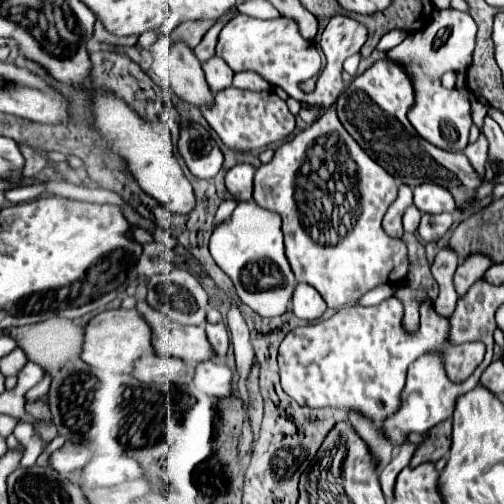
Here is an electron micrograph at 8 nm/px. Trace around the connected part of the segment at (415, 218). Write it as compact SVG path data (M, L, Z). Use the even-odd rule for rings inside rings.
M410 205L408 211L404 213L404 231L406 231L406 233L416 233L416 231L418 231L420 217L422 217L422 213L420 213L414 205Z

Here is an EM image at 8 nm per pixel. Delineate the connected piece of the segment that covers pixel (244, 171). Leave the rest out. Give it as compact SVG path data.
M244 163L236 165L226 173L226 189L238 199L238 201L252 201L252 177L254 167Z

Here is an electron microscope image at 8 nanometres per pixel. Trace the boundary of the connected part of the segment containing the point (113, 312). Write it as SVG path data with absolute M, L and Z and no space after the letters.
M108 309L108 311L98 313L86 325L82 357L90 365L102 363L108 369L114 369L120 373L130 373L138 359L142 359L144 355L150 355L154 351L152 339L154 339L154 333L152 333L150 325L144 321L144 317L136 309Z

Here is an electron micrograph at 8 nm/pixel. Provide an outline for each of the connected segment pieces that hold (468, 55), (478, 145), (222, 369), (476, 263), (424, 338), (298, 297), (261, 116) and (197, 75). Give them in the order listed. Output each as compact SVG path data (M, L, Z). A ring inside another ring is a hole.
M442 9L434 11L432 23L418 31L408 35L400 45L388 51L388 57L402 63L406 71L414 77L414 89L416 89L416 103L414 109L408 113L408 119L412 127L436 145L438 149L450 151L450 153L462 153L468 145L468 131L472 125L470 117L470 93L466 89L444 89L440 85L442 71L454 69L454 67L468 67L472 61L474 51L474 37L476 37L476 23L474 19L456 9Z
M480 133L478 141L468 145L468 149L464 151L464 155L476 165L476 171L480 171L484 175L484 165L488 161L488 139Z
M210 359L210 361L202 361L196 367L194 385L212 397L230 397L232 377L234 371L222 359Z
M472 253L464 259L464 263L458 265L456 275L454 275L454 287L458 291L458 295L464 295L464 291L468 291L468 287L480 279L488 269L492 267L492 259L488 255L482 253Z
M392 297L392 299L382 301L380 305L374 305L374 307L348 305L348 307L340 309L336 315L332 315L330 319L292 329L284 337L284 341L280 343L280 353L278 353L282 389L298 405L312 407L312 409L334 407L334 409L342 409L346 413L358 411L364 417L372 419L376 425L380 425L396 409L394 401L400 399L400 391L404 387L408 365L414 359L418 359L424 351L441 351L447 376L452 377L454 381L464 381L478 367L478 363L484 359L484 343L481 341L456 346L450 344L448 341L448 319L438 317L430 299L424 299L420 303L420 329L414 335L404 333L402 313L404 313L402 301Z
M304 283L296 285L294 297L292 297L292 311L296 317L306 321L316 321L324 315L326 303L320 295L316 295L314 287L308 287Z
M236 87L222 89L214 95L214 101L202 109L202 115L210 127L218 133L222 143L232 151L254 151L270 143L282 141L294 131L296 117L288 111L286 101L282 101L274 91L244 91Z
M176 41L170 47L168 67L172 89L182 101L188 101L198 107L204 107L212 101L212 91L204 79L200 61L184 41Z

